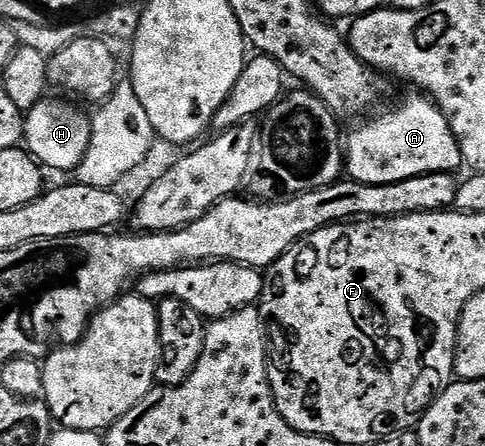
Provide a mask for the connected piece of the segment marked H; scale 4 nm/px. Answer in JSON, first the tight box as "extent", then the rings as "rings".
{"extent":[23,98,92,173],"rings":[[[51,98],[39,100],[24,116],[23,143],[32,159],[43,165],[45,169],[53,168],[56,172],[75,173],[90,146],[92,121],[89,113],[86,114],[82,109],[75,108],[80,106],[64,98],[56,99],[60,100],[51,100]]]}

